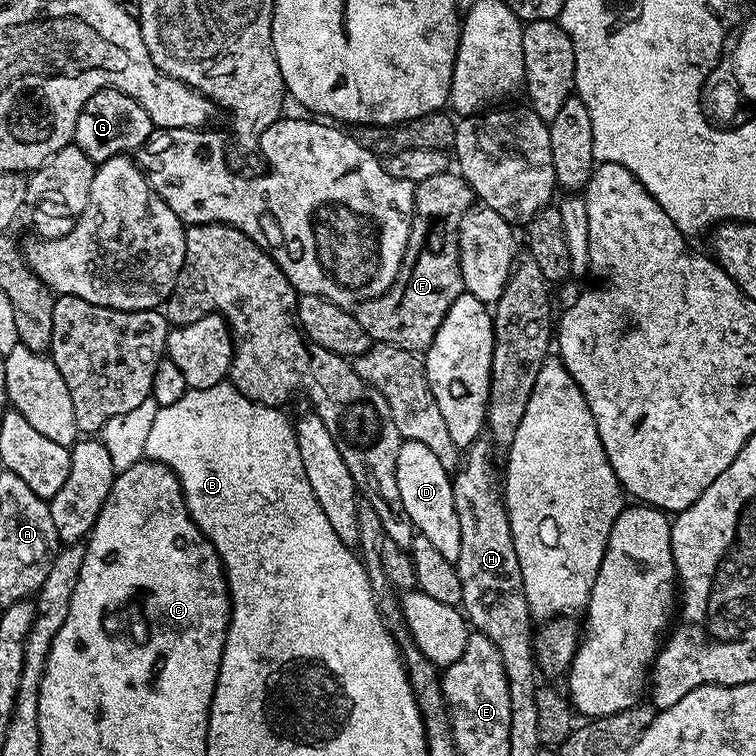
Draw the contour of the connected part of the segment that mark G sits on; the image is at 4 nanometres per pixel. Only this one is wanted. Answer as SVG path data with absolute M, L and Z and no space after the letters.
M103 88L95 92L82 106L76 123L74 143L86 153L93 162L109 160L115 156L132 154L148 141L148 135L154 130L150 114L134 102L125 92L116 88Z

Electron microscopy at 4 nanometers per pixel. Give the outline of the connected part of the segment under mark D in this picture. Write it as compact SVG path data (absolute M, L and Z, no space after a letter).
M413 440L401 443L396 473L398 494L402 494L402 506L406 506L406 514L410 514L413 529L425 536L447 560L455 562L458 550L462 550L462 530L458 526L458 510L454 510L452 476L432 451Z

